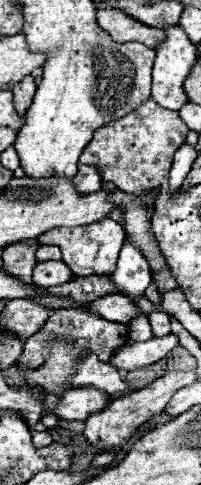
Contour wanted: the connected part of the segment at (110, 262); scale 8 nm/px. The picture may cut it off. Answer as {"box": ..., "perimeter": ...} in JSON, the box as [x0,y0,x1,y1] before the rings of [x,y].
{"box":[38,217,126,275],"perimeter":[[[106,217],[104,221],[96,221],[90,225],[66,229],[66,227],[54,227],[38,237],[40,245],[56,245],[62,251],[64,263],[74,271],[74,275],[110,275],[116,269],[118,253],[126,241],[124,225]]]}

